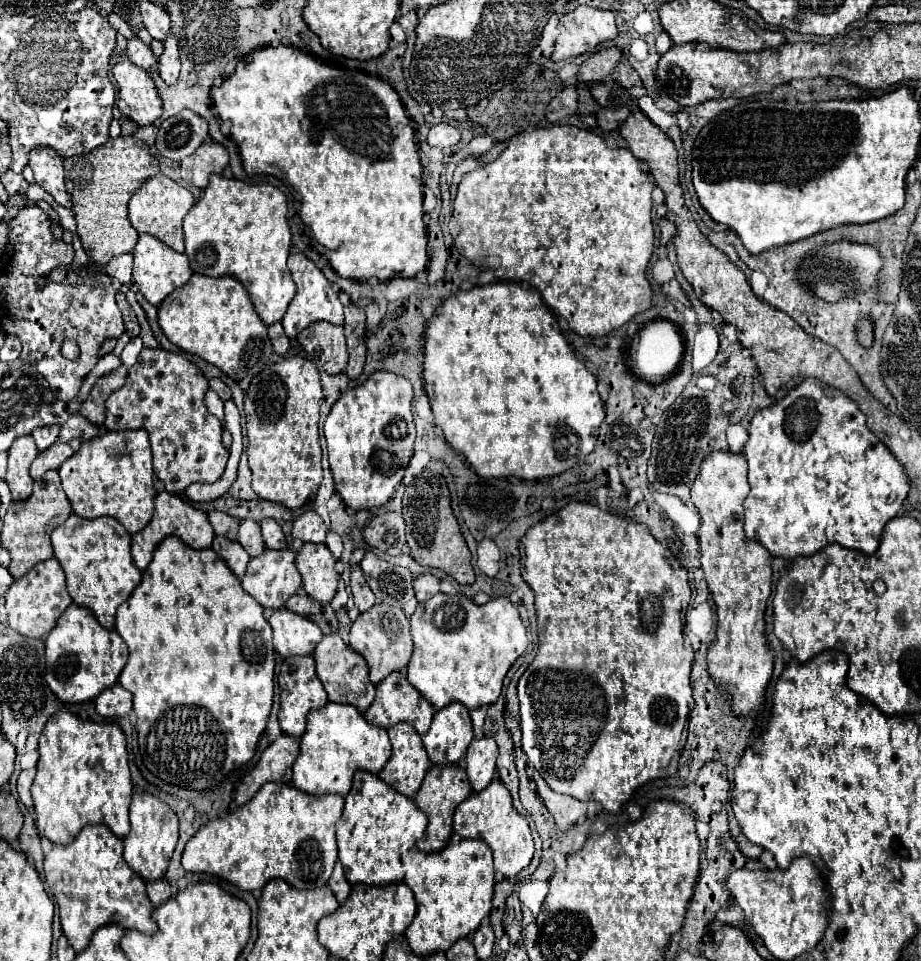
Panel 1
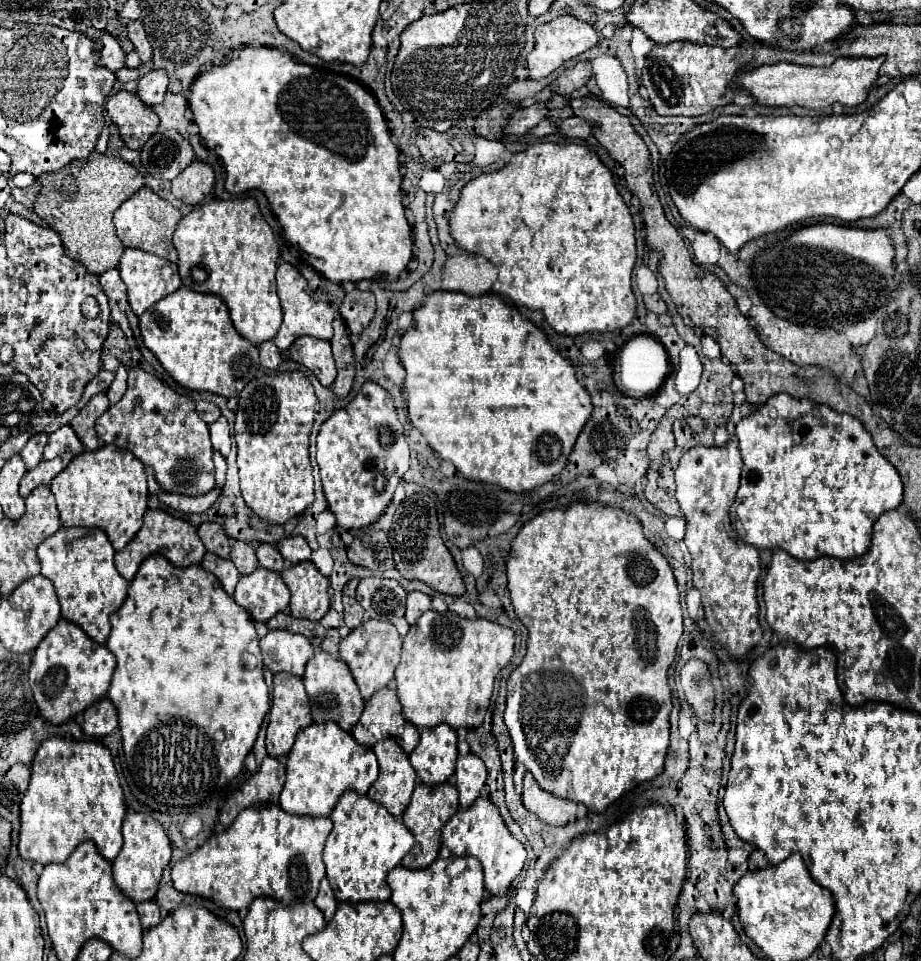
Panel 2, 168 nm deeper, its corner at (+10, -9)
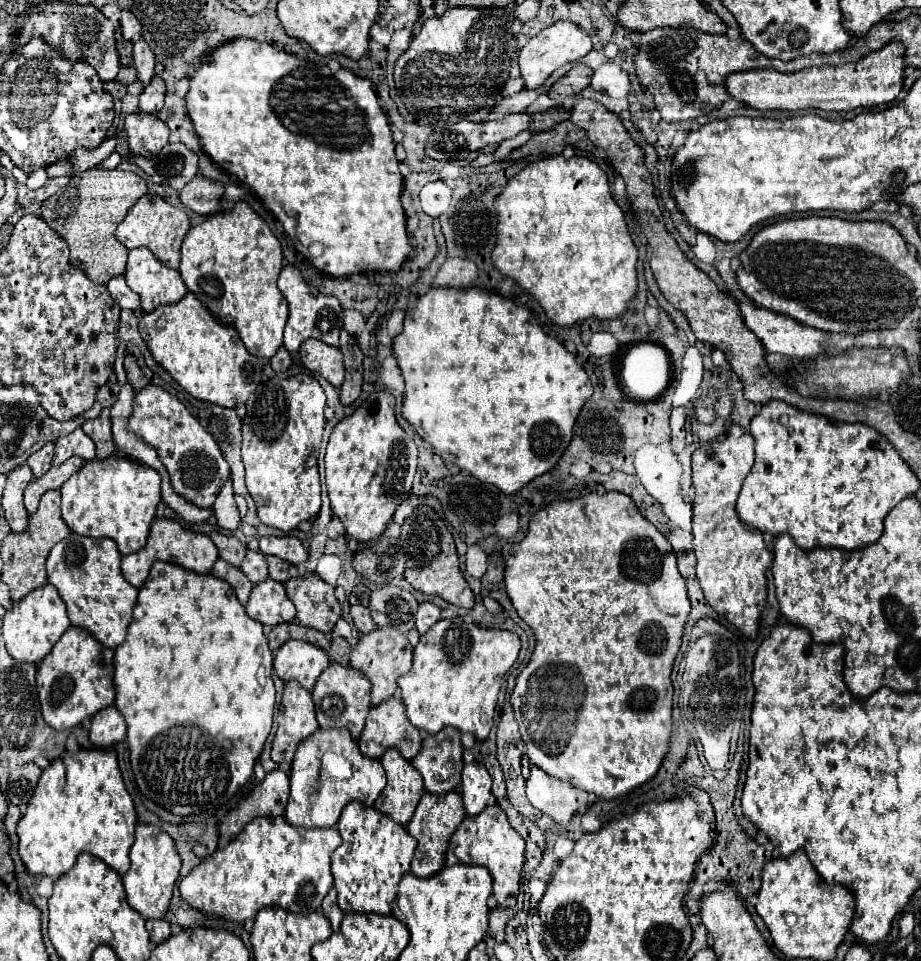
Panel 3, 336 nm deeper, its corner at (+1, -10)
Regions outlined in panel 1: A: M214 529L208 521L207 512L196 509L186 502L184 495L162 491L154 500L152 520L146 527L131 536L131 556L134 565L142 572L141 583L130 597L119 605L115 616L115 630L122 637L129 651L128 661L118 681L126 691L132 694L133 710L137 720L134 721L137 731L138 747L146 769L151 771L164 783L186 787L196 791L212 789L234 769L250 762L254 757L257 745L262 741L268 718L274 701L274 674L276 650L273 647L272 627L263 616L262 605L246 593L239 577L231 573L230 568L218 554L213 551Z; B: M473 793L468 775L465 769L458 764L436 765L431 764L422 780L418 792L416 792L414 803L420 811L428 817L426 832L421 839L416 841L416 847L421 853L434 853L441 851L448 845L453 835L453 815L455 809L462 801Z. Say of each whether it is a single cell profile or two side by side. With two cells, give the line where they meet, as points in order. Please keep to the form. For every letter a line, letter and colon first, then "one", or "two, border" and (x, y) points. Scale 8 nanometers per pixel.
A: two, border (210, 548), (192, 548), (177, 536), (170, 534), (155, 547), (151, 560), (142, 572)
B: one

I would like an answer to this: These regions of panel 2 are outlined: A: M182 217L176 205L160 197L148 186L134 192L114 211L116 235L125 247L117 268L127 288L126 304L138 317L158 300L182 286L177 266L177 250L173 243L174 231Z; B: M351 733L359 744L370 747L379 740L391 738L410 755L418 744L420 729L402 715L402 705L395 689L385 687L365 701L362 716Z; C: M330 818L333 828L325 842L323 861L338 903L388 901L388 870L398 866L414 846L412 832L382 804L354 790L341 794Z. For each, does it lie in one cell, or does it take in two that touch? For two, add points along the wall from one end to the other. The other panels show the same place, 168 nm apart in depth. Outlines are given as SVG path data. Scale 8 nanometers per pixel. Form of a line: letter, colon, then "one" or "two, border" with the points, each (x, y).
A: two, border (125, 247), (138, 247), (176, 263)
B: one
C: one

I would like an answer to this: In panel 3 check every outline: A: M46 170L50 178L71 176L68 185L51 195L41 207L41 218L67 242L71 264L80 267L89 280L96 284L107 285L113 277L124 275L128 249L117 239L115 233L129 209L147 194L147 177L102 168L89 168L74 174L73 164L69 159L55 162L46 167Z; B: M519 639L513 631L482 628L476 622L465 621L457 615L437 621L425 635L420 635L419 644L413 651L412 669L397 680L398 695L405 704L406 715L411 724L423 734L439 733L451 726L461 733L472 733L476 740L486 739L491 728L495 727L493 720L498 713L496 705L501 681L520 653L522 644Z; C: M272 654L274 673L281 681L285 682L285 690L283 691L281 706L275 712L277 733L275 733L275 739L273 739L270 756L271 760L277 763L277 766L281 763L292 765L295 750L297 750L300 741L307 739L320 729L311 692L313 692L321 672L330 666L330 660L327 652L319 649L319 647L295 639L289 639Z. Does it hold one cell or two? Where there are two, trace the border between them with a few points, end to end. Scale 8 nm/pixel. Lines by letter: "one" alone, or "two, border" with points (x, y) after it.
A: one
B: one
C: two, border (285, 682), (294, 679), (310, 692)

